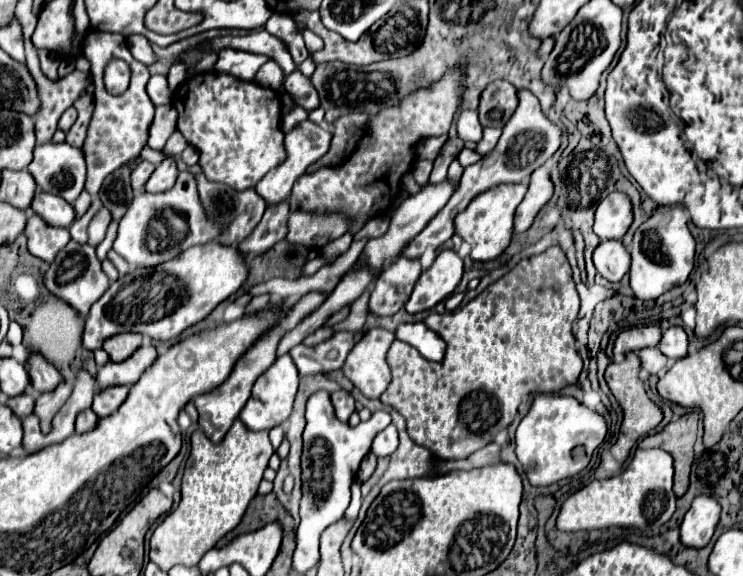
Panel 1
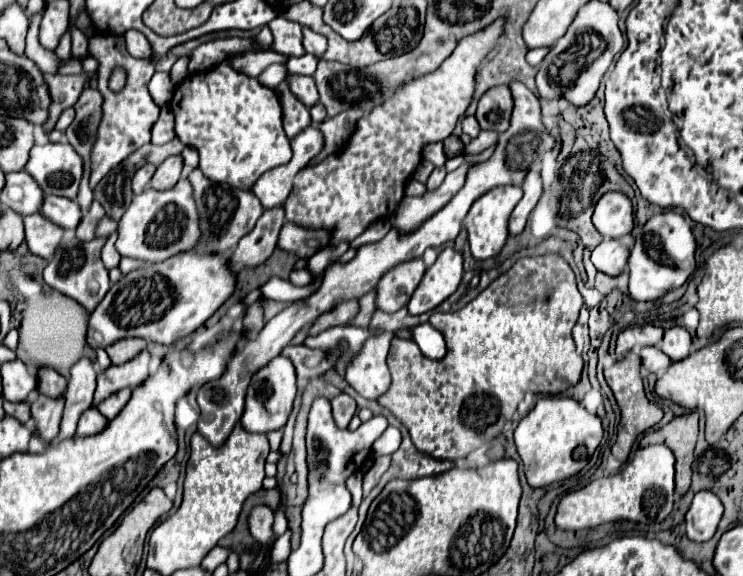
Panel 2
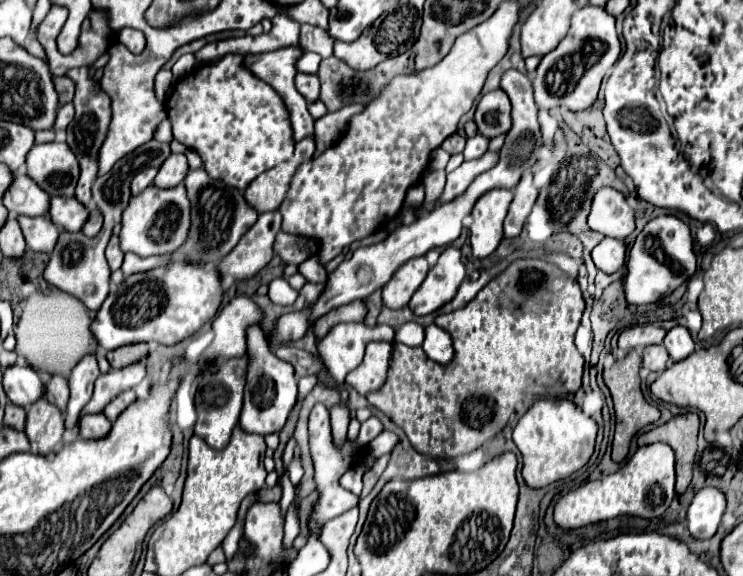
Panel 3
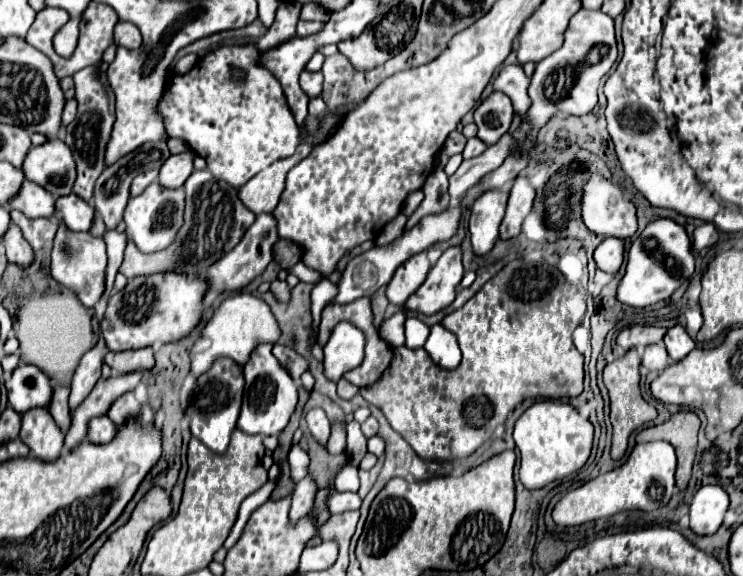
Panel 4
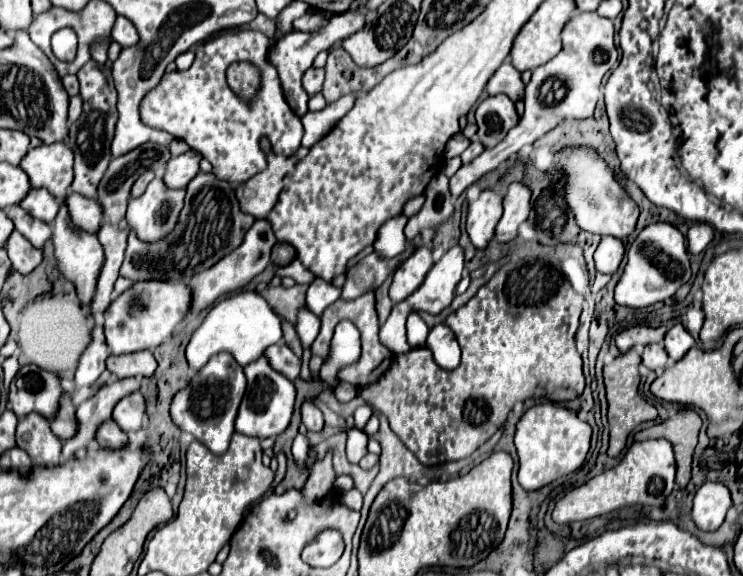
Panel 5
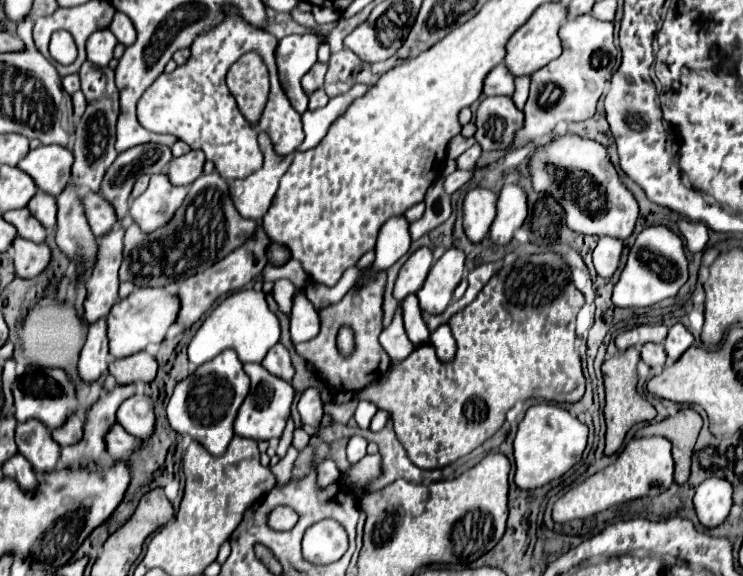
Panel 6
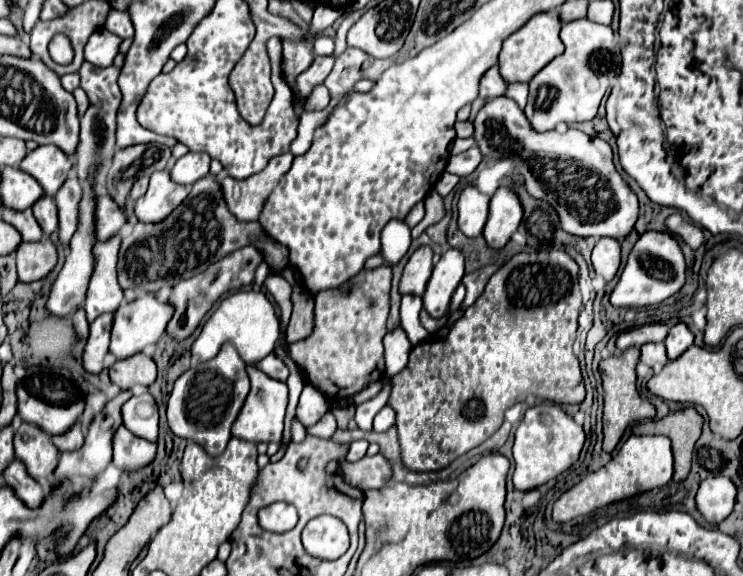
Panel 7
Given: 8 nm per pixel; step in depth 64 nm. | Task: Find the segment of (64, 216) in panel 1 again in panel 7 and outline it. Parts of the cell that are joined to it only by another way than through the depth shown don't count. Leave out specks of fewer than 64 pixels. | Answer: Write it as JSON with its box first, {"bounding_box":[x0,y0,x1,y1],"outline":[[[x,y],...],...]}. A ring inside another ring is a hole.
{"bounding_box":[94,192,126,242],"outline":[[[96,192],[96,228],[94,228],[96,240],[100,240],[100,242],[108,240],[124,224],[126,224],[124,212],[116,206],[116,202],[108,194]]]}

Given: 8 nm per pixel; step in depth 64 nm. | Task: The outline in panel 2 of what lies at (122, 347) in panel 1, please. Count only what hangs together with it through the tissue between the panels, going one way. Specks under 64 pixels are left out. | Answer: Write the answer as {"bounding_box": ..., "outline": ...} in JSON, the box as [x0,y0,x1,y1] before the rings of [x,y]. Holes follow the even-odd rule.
{"bounding_box":[106,338,146,364],"outline":[[[128,338],[128,340],[118,340],[116,344],[108,346],[106,352],[112,360],[112,364],[124,364],[132,360],[136,354],[140,354],[146,348],[146,340],[140,338]]]}

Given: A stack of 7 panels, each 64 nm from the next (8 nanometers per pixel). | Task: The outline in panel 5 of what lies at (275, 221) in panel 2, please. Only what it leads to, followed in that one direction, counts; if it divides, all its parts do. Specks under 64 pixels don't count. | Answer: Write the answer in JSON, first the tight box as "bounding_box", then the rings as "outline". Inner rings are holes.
{"bounding_box":[190,218,276,310],"outline":[[[266,218],[256,220],[252,224],[252,228],[246,232],[244,244],[240,244],[240,248],[232,250],[216,266],[212,266],[212,268],[208,268],[208,270],[192,276],[192,280],[190,280],[190,288],[192,288],[192,310],[212,306],[212,302],[216,298],[220,298],[222,294],[244,288],[254,276],[258,276],[260,272],[264,272],[264,268],[270,262],[270,250],[272,250],[274,244],[276,244],[276,236],[274,236],[272,226],[268,224],[268,220]]]}

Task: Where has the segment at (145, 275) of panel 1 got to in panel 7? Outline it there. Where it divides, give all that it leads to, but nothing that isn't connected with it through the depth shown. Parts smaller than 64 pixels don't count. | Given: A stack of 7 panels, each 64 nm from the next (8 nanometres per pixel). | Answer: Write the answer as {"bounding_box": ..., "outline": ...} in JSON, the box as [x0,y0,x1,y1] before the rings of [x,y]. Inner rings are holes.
{"bounding_box":[110,294,172,360],"outline":[[[144,294],[128,304],[120,304],[120,308],[114,312],[114,320],[112,320],[110,354],[116,360],[122,360],[122,358],[142,352],[148,344],[156,344],[158,338],[166,332],[166,324],[170,318],[172,318],[172,306],[168,302],[158,300],[156,294]]]}

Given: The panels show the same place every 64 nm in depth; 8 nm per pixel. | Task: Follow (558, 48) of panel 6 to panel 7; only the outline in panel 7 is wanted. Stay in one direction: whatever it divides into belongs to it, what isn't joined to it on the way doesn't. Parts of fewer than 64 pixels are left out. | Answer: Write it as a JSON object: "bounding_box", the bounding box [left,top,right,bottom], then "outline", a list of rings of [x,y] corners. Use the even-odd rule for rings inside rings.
{"bounding_box":[500,10,564,84],"outline":[[[550,10],[550,12],[538,12],[520,30],[508,36],[500,52],[500,74],[504,76],[504,80],[510,84],[530,82],[538,70],[542,70],[552,58],[560,56],[564,52],[564,44],[560,42],[558,32],[560,32],[560,16],[556,10]]]}

